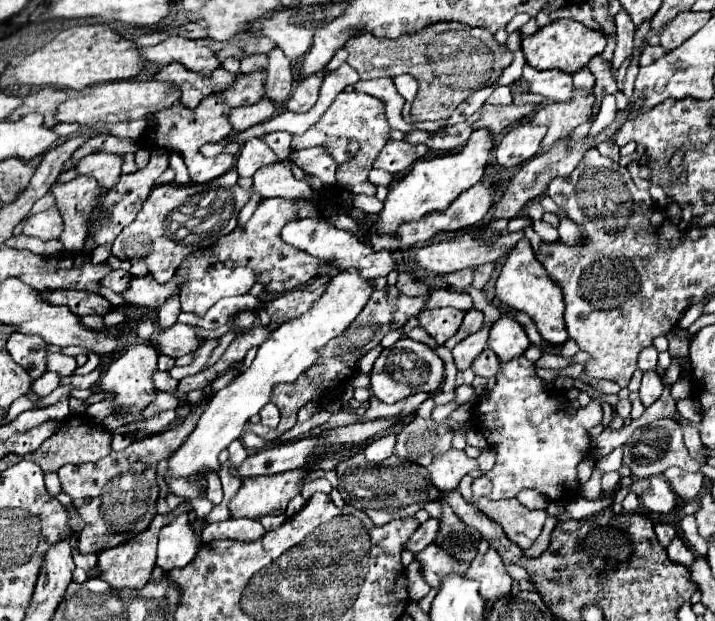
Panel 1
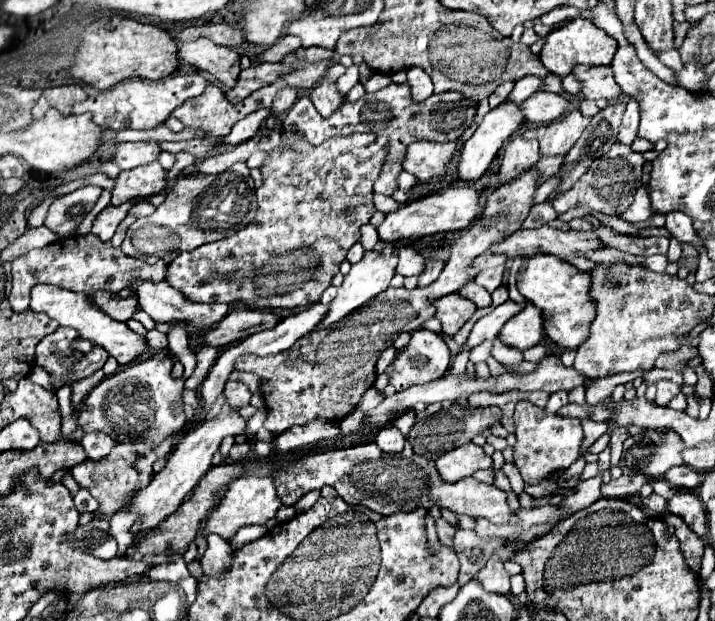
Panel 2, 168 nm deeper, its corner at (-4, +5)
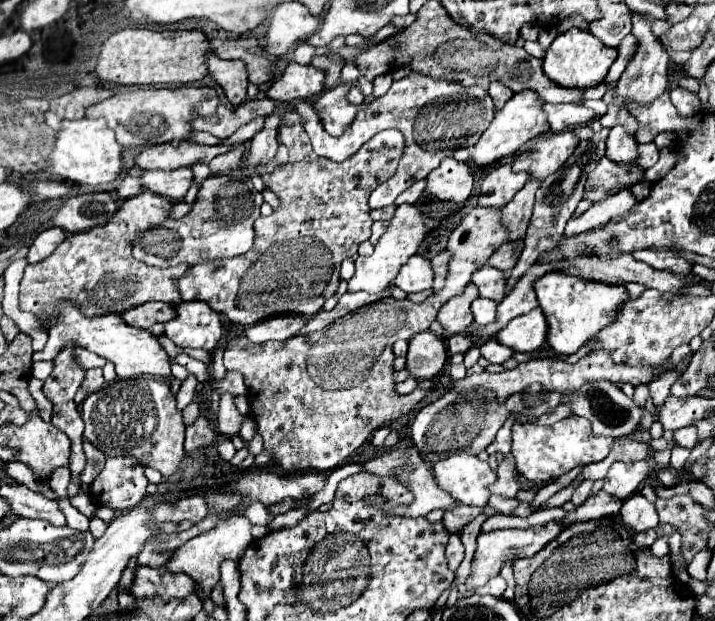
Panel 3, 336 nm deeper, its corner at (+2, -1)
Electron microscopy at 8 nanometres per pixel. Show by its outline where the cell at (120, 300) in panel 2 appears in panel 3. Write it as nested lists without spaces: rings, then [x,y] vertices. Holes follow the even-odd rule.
[[[146,302],[146,304],[140,304],[136,308],[124,310],[120,314],[120,318],[128,326],[150,328],[152,324],[166,322],[166,318],[170,318],[170,304],[166,304],[166,302]]]

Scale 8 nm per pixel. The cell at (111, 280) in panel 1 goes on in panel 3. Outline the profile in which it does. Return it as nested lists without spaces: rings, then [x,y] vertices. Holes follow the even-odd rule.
[[[174,302],[176,316],[164,322],[164,334],[182,348],[212,350],[222,336],[218,312],[206,302]]]

